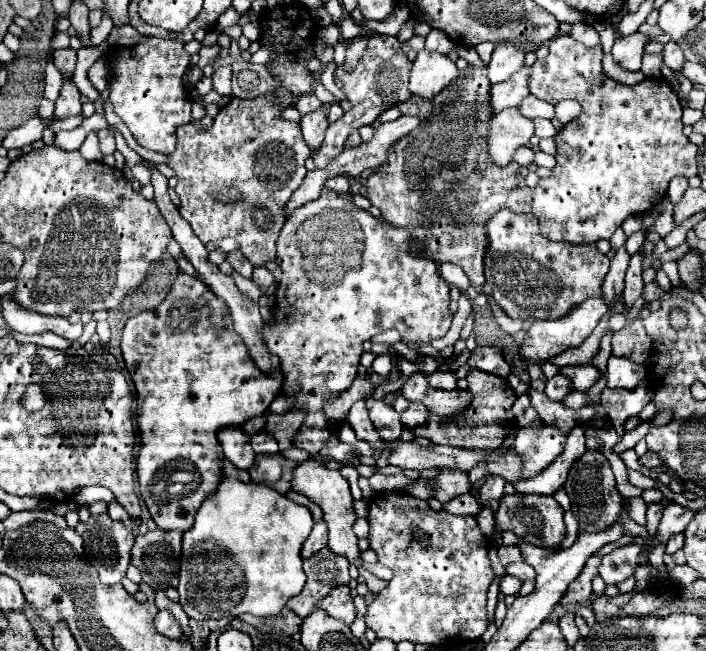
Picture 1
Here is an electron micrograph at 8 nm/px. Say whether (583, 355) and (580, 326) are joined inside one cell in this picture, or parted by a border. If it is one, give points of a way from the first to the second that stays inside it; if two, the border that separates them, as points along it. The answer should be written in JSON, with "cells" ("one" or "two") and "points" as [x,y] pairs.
{"cells":"two","points":[[549,361],[551,357],[568,351],[570,348],[580,347],[590,337],[590,334],[601,322],[601,319],[604,316],[608,316]]}

